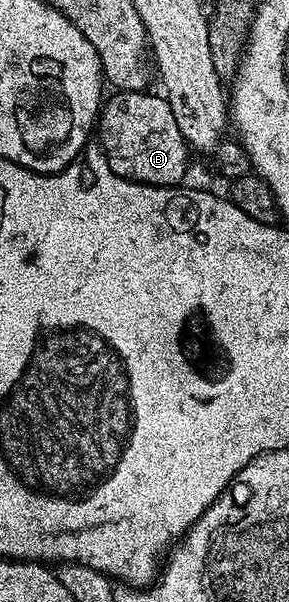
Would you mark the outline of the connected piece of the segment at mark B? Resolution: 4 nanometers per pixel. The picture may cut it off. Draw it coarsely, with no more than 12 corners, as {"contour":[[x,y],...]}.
{"contour":[[163,95],[103,101],[112,175],[170,188],[190,149]]}

